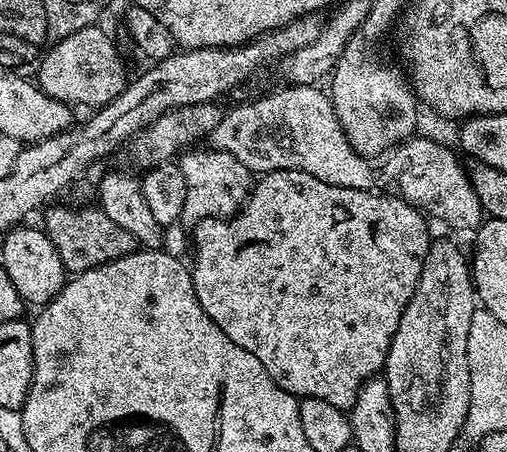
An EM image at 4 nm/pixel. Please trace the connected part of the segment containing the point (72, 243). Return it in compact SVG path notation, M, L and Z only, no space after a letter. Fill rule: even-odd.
M59 204L46 207L47 215L44 216L41 226L46 230L49 240L53 240L53 248L57 248L57 256L61 256L61 264L68 275L74 276L101 264L121 260L121 256L129 256L137 248L133 232L121 228L117 220L105 216L105 212L100 210L98 205L83 206L80 210L55 205Z

